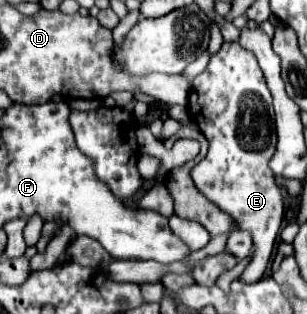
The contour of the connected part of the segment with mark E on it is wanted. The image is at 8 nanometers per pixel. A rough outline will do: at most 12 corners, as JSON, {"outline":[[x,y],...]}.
{"outline":[[224,41],[192,79],[210,143],[196,187],[254,239],[264,277],[284,219],[268,167],[272,95],[256,57]]}

